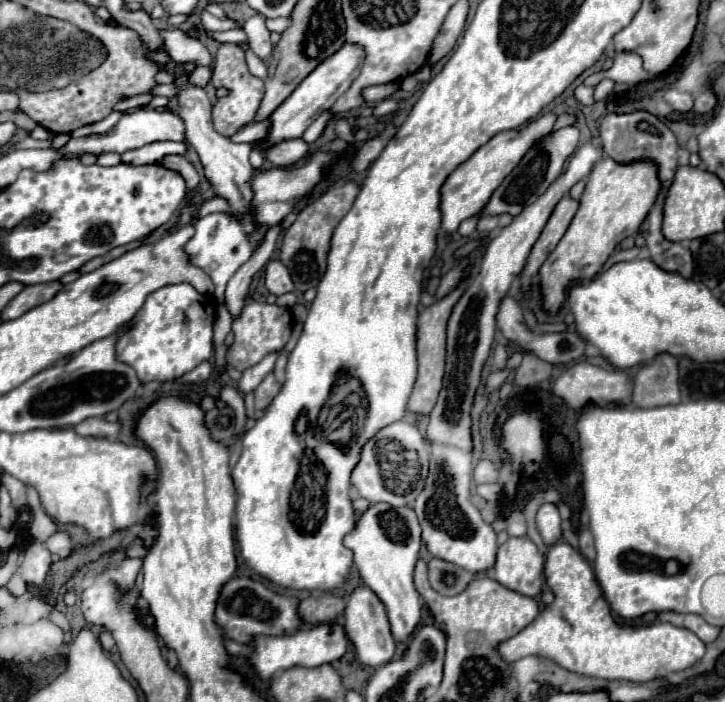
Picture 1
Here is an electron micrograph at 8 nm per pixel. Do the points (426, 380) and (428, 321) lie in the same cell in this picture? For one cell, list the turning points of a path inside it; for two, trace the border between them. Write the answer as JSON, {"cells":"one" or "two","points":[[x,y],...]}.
{"cells":"one","points":[[428,351]]}

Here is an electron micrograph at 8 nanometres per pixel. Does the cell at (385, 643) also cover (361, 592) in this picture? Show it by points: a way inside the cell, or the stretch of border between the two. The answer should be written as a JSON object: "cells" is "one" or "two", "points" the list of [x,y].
{"cells":"one","points":[[374,603]]}

